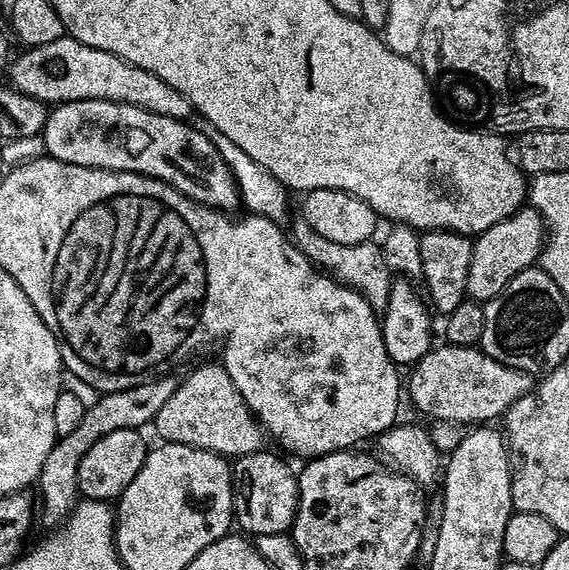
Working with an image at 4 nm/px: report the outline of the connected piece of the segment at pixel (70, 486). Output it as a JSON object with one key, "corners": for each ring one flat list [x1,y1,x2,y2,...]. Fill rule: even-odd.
{"corners":[[168,373,162,377,149,379,141,385,133,385,133,389,100,394,97,405,88,407,85,417,81,417,81,425,77,425,73,433,65,433,56,438,53,449,49,449,49,457,45,457,45,465,37,480,41,523,43,519,44,525,51,527,47,529,58,528,71,514,71,510,80,498,77,473,81,465,81,457,85,457,85,453,89,453,89,449,93,449,93,445,97,445,97,441,105,437,105,433,113,433,117,429,129,429,130,427,143,429,146,423,147,426,154,424,157,413,165,409,165,401,169,401,169,397,177,393,181,379,180,376,175,375,178,374],[41,502,43,502,43,507]]}

